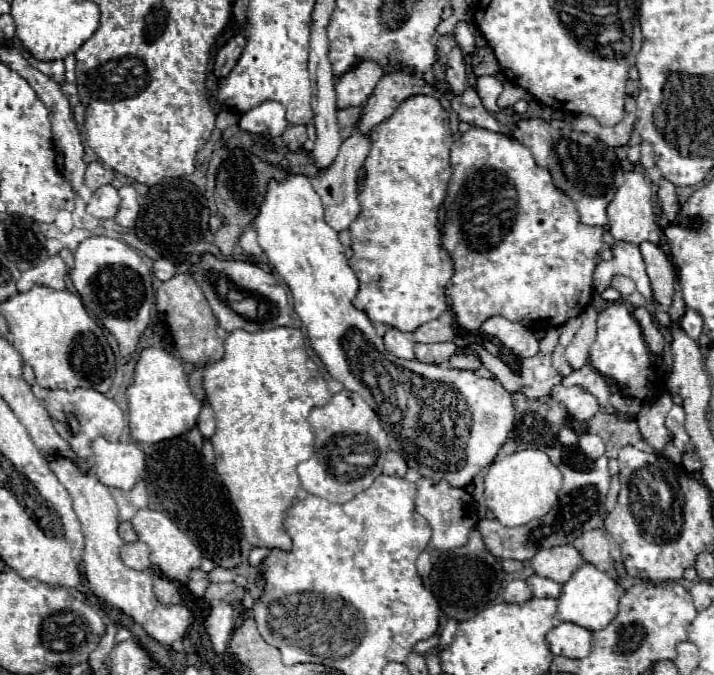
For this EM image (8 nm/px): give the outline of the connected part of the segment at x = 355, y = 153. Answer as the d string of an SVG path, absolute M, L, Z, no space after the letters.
M359 129L353 131L353 135L349 139L343 141L335 161L325 169L325 173L319 173L311 183L313 189L317 191L317 195L323 201L325 207L325 221L335 229L335 231L343 231L349 229L349 225L357 219L361 205L358 201L358 172L361 165L365 163L367 155L371 149L371 137L367 133L361 133Z

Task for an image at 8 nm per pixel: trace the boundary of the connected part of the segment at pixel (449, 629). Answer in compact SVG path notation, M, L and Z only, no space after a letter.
M449 619L449 621L447 621L447 625L443 627L441 635L439 635L439 645L437 645L437 649L439 649L439 651L443 651L443 649L451 647L451 643L453 643L453 633L455 633L455 631L457 631L457 621Z

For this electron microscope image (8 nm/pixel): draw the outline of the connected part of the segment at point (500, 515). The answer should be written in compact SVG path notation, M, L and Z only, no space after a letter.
M523 449L495 461L489 467L489 473L485 475L485 501L503 525L517 527L529 523L531 519L543 517L555 505L561 483L561 471L551 463L551 459L543 451Z

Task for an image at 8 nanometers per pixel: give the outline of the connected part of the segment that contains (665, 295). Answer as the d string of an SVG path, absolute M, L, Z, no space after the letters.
M641 243L639 249L643 253L643 261L651 281L653 299L663 307L669 307L675 293L675 275L669 257L653 243Z

